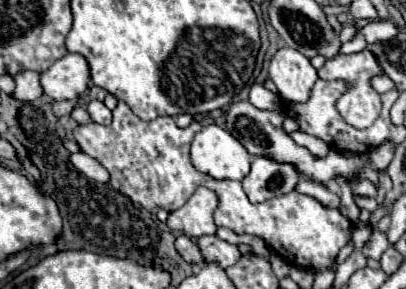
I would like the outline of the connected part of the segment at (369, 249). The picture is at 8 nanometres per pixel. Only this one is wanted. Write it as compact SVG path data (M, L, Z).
M377 229L373 231L371 235L371 241L363 247L363 255L365 257L371 257L371 259L379 259L387 249L389 249L389 241L387 241L387 235L385 233L379 233Z

